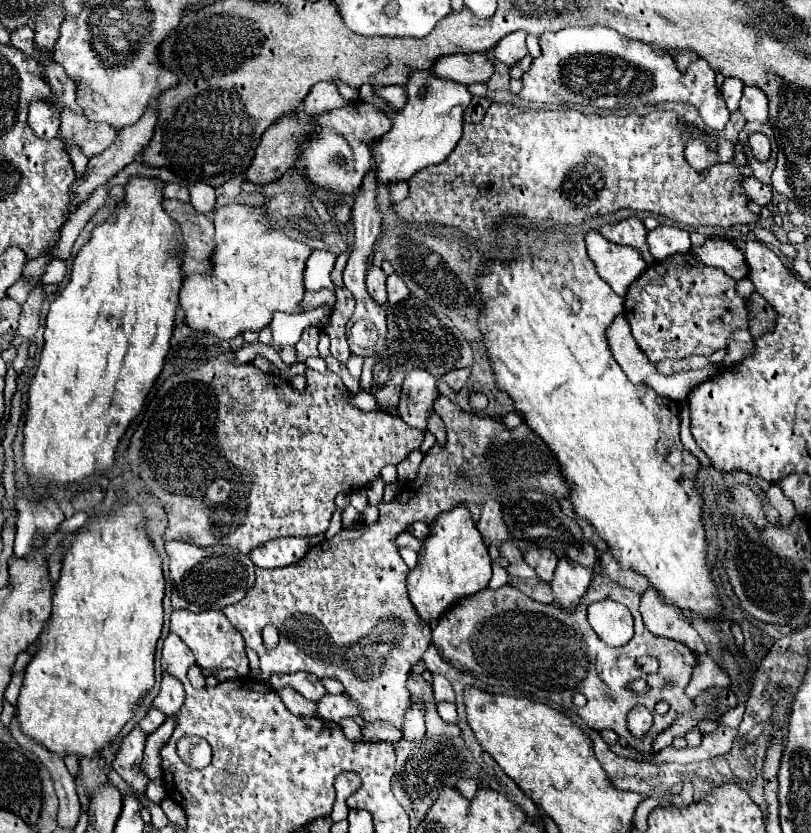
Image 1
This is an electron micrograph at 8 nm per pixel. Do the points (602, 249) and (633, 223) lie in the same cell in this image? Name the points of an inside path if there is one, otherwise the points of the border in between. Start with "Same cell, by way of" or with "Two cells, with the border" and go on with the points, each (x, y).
Two cells, with the border (599, 231), (606, 240), (614, 244), (623, 244), (625, 247), (636, 248), (643, 255), (645, 263), (649, 265)

